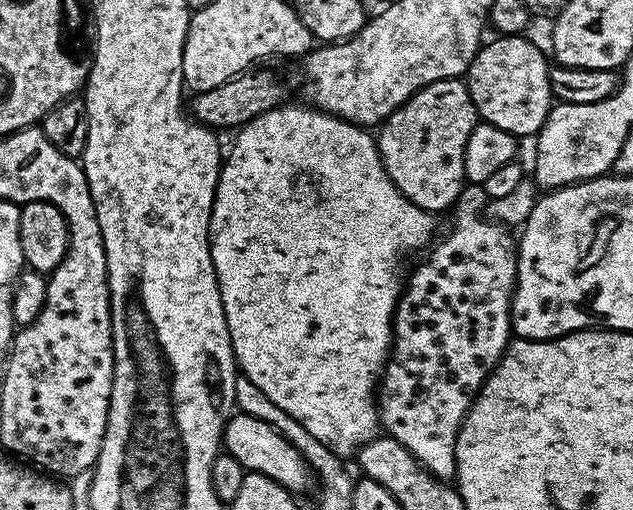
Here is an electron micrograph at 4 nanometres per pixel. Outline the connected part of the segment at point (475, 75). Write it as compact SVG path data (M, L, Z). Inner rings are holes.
M500 35L495 38L490 40L489 43L487 40L481 46L480 52L476 54L474 61L468 67L466 82L472 103L476 107L477 116L483 122L494 125L511 135L517 137L523 137L523 135L535 136L554 106L554 96L548 76L550 70L549 56L547 54L544 56L540 52L539 45L531 43L528 37L524 35Z

